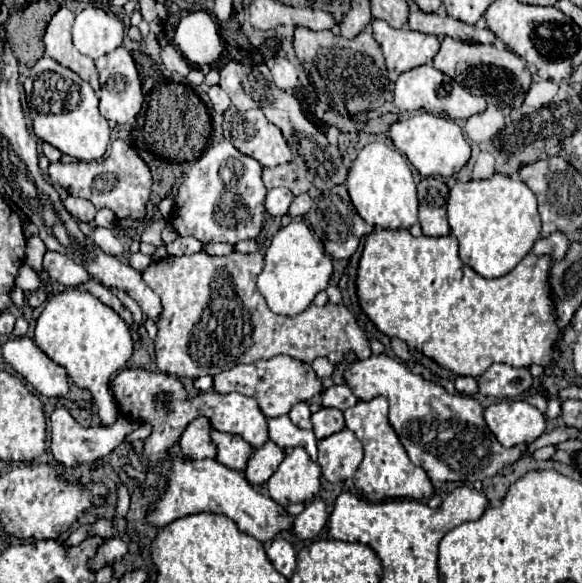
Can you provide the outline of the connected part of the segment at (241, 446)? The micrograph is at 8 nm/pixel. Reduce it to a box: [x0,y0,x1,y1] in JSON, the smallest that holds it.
[212,431,252,471]

